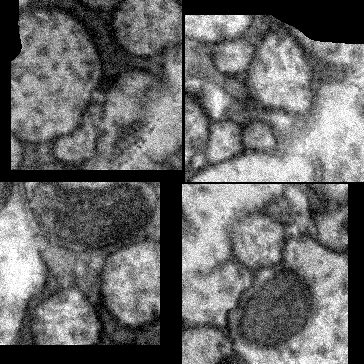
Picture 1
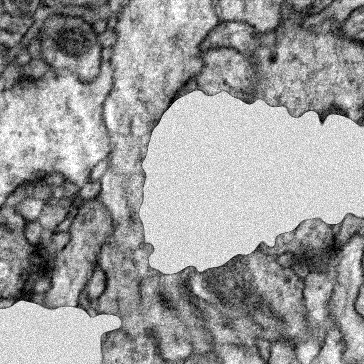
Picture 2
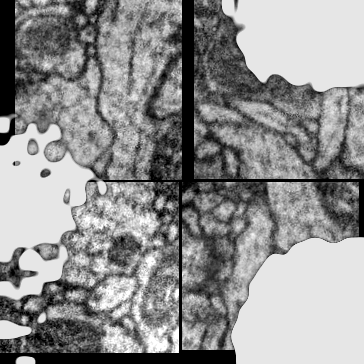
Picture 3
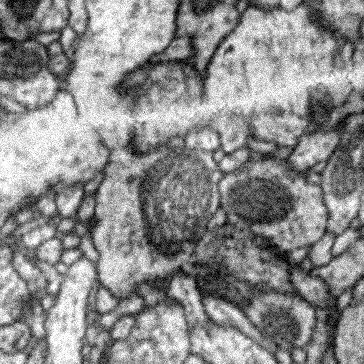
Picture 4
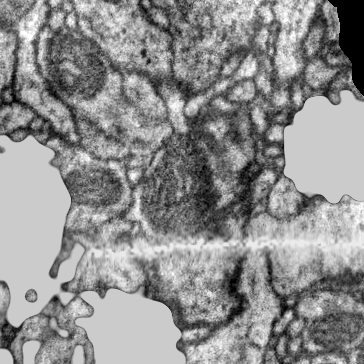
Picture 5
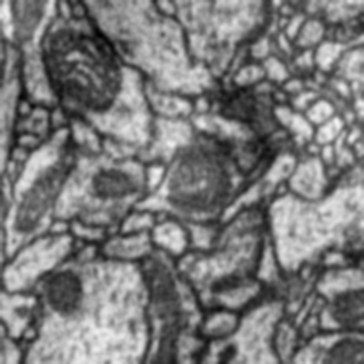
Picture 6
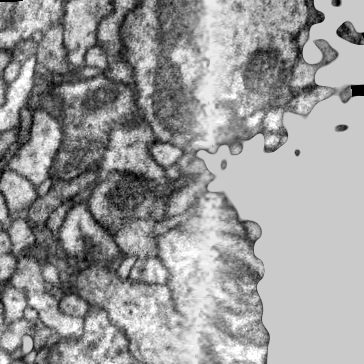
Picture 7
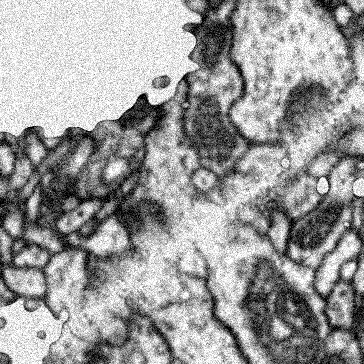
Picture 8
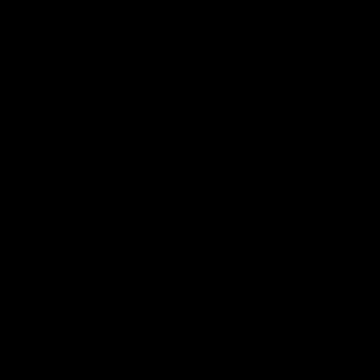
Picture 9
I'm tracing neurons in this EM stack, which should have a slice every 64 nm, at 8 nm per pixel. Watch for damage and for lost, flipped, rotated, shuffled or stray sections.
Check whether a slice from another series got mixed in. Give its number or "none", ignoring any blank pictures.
1

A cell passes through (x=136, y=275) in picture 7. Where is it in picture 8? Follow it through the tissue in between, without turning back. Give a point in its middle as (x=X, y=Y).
(x=192, y=263)

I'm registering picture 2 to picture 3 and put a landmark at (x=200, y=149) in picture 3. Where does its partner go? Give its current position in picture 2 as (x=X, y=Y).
(x=174, y=351)

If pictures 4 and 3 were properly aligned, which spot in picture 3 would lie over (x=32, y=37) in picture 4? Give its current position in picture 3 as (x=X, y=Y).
(x=55, y=10)

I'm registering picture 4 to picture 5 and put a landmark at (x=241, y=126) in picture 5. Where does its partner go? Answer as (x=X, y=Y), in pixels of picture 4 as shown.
(x=113, y=263)

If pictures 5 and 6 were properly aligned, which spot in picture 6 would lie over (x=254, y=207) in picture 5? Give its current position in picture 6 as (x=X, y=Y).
(x=277, y=189)

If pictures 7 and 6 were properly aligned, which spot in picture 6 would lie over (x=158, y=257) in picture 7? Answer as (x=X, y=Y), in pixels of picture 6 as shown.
(x=165, y=127)

